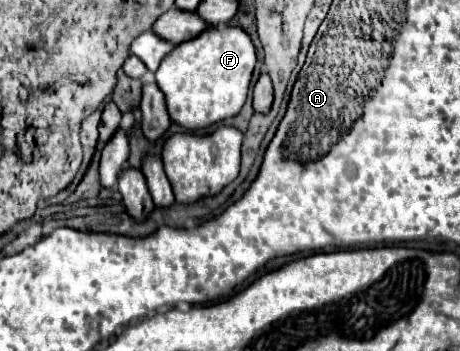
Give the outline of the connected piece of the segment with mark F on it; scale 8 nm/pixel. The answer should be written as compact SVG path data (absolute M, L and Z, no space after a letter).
M226 24L222 30L212 26L196 38L174 46L156 72L156 82L166 96L170 118L184 128L198 130L238 114L248 96L254 64L254 42L240 26Z

